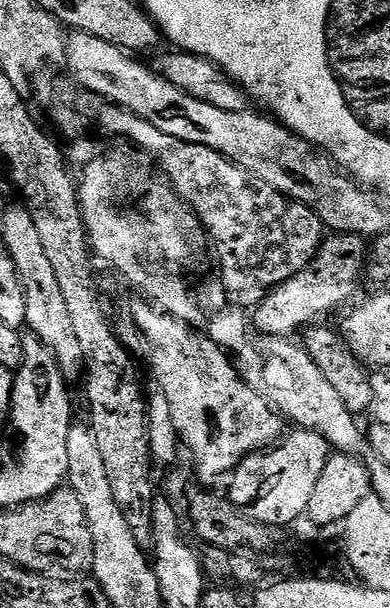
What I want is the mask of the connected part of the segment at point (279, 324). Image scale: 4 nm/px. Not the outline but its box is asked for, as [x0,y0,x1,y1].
[253,233,369,336]

